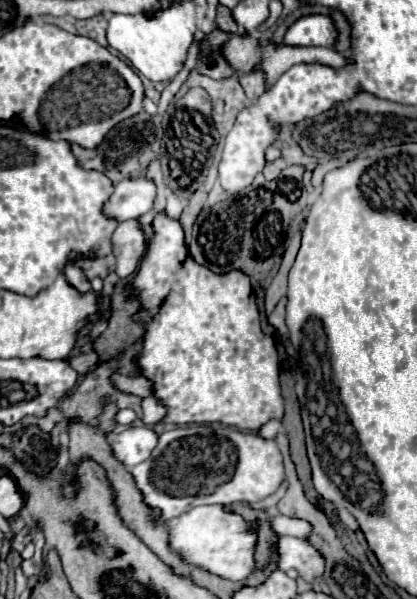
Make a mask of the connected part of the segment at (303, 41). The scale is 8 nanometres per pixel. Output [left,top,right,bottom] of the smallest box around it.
[284,16,336,46]

